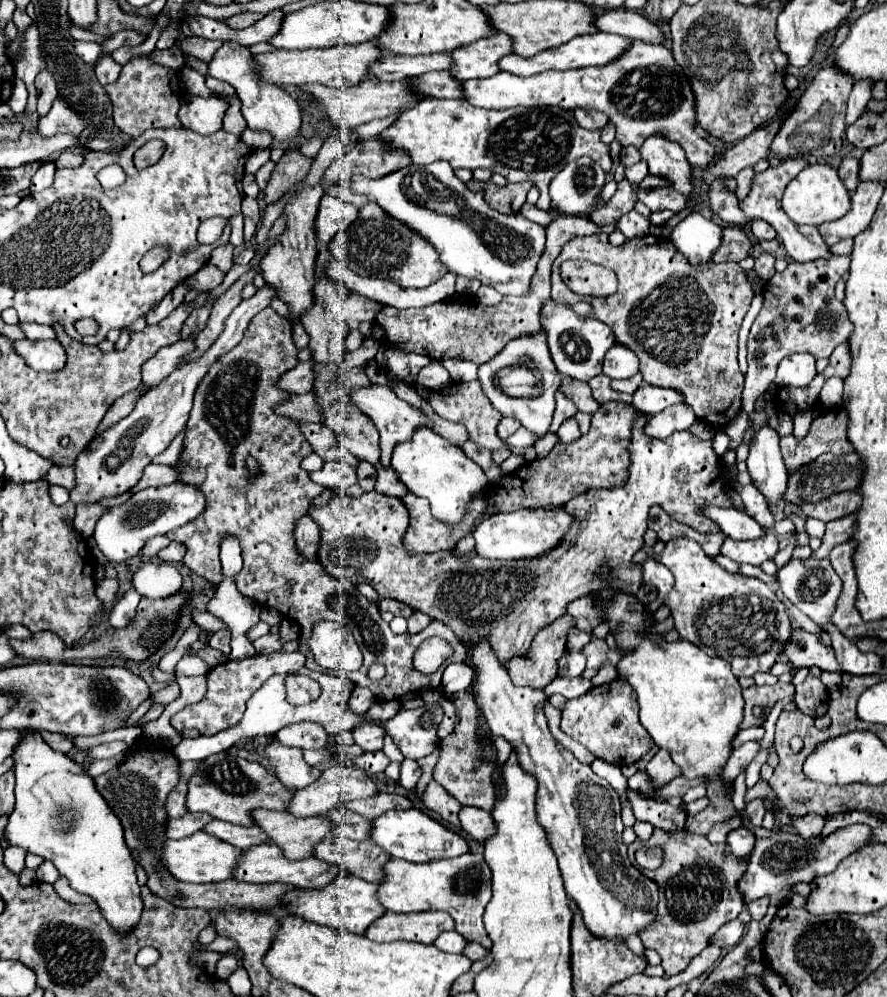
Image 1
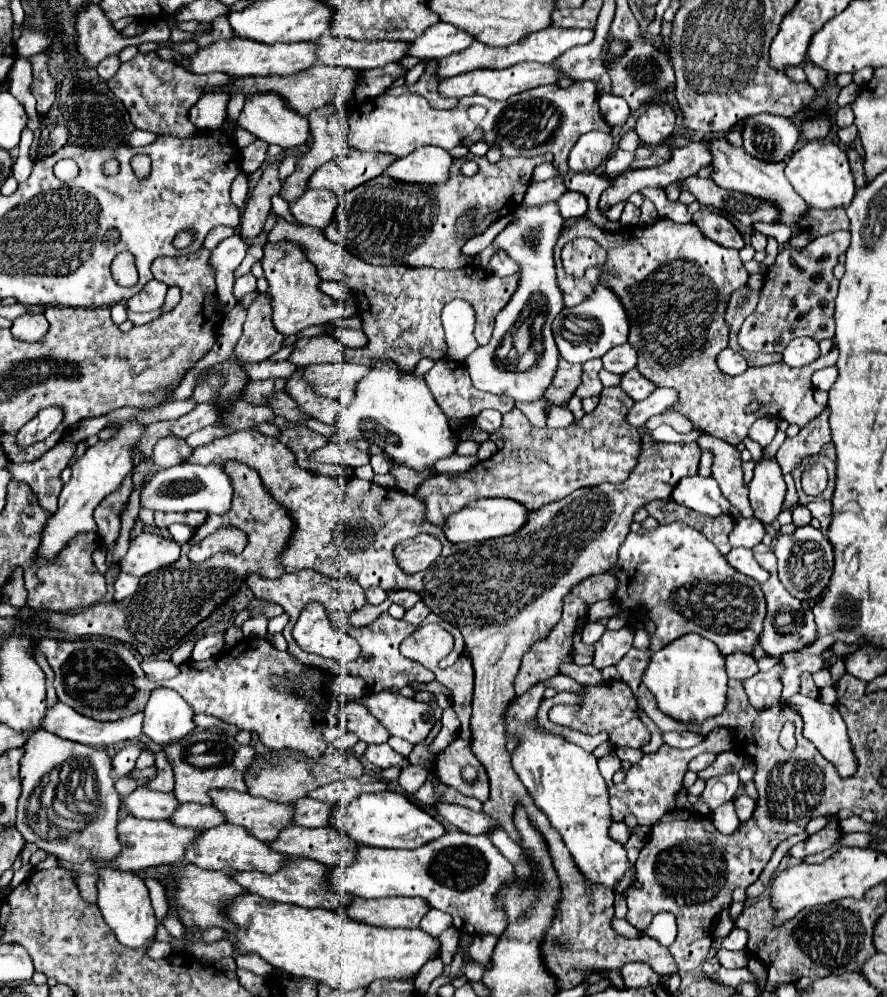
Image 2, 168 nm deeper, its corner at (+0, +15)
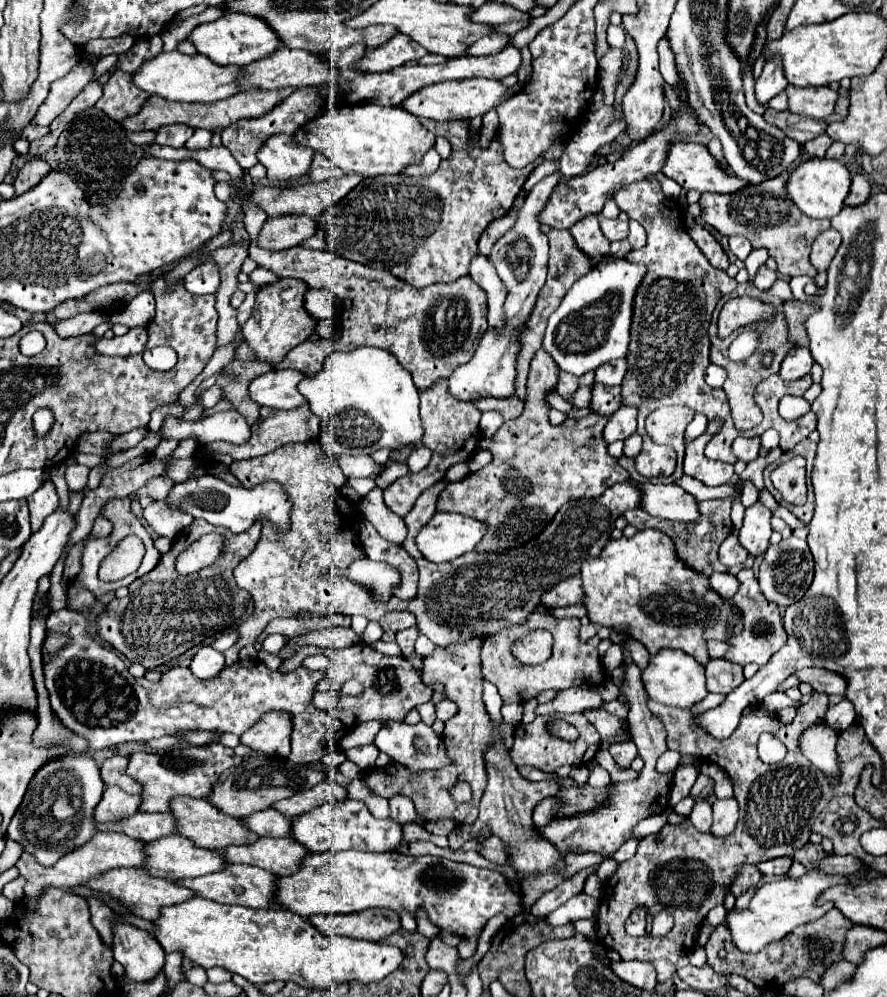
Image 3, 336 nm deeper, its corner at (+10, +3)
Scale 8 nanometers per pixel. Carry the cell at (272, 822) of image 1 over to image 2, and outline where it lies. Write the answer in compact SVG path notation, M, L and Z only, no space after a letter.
M237 790L211 792L215 808L225 812L229 824L241 824L263 842L273 842L279 832L293 824L295 808L291 804L255 798Z

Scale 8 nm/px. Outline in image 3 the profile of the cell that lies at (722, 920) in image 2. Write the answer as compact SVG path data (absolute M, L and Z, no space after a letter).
M723 904L717 905L707 915L706 920L712 925L713 930L723 923L726 916L726 909Z

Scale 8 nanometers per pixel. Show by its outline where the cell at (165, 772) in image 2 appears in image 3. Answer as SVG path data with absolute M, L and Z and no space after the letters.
M111 756L101 764L101 778L105 786L117 784L121 790L125 790L127 794L137 794L141 792L141 788L137 788L137 784L133 784L133 780L129 780L129 776L125 776L121 772L121 768L125 768L125 756Z

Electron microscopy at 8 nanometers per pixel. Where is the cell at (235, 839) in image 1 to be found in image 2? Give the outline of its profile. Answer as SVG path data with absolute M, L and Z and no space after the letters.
M181 804L179 812L175 812L175 818L171 820L179 826L189 828L213 828L219 824L225 824L225 814L213 806L201 806L201 804Z

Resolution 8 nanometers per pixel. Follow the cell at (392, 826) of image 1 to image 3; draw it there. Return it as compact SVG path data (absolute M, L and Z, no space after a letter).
M341 800L327 802L303 816L293 818L293 828L289 832L293 840L303 844L309 852L339 852L339 850L365 850L365 852L393 852L401 842L403 834L399 824L393 820L375 818L363 802Z

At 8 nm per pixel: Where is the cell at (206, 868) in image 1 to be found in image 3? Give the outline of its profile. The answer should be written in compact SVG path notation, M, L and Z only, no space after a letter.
M97 832L93 836L93 840L89 840L83 846L71 850L69 854L61 856L53 866L41 866L35 860L33 854L23 852L19 862L17 862L17 870L27 880L25 886L23 886L25 898L27 900L39 900L47 888L73 888L73 886L79 886L81 880L89 880L89 876L97 876L97 872L107 872L109 868L141 868L141 864L145 860L143 846L145 846L145 842L133 840L133 838L125 836L125 834Z

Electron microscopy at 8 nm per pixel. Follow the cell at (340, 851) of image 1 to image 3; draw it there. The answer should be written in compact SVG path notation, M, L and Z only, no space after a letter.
M259 838L253 844L227 846L221 850L221 856L229 864L259 866L275 876L289 876L297 872L305 854L305 846L297 844L293 838Z

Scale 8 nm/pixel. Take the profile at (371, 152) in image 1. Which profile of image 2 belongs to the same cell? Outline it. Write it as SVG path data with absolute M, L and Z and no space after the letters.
M349 148L347 156L333 158L331 162L319 166L309 178L309 188L329 188L335 194L343 194L383 174L395 160L397 158L391 154L359 152L357 148Z

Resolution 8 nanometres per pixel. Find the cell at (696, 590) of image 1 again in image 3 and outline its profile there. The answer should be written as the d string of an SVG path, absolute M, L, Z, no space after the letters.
M639 530L635 536L619 540L609 540L599 556L591 556L581 564L581 580L583 580L583 604L587 608L587 616L593 624L613 628L617 632L625 632L631 638L643 642L651 656L655 656L661 648L679 648L693 656L699 664L707 664L707 648L705 640L725 640L729 636L727 620L733 616L729 612L729 604L707 588L707 578L689 572L673 552L673 540L657 530Z

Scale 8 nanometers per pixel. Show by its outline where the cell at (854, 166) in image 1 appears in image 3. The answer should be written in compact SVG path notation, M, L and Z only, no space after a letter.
M853 174L853 184L851 184L851 192L845 200L847 206L861 206L865 204L865 200L869 200L871 192L869 192L869 180L863 174Z

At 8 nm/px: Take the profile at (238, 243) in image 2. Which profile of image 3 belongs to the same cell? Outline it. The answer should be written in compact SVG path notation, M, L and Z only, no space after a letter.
M201 264L185 276L185 290L189 294L213 294L217 290L217 268Z

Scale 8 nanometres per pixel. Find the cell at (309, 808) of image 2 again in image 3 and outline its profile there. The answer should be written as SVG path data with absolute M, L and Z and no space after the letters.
M267 808L263 812L253 812L241 818L241 822L257 836L273 836L273 838L289 836L289 828L291 828L291 820L273 808Z

